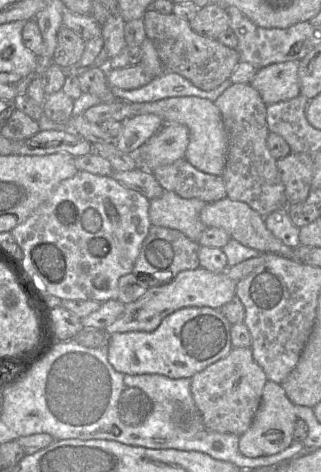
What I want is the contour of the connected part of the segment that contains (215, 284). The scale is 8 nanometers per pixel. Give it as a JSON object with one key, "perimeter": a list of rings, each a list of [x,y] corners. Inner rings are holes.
{"perimeter":[[[201,267],[182,271],[171,282],[158,287],[149,287],[139,299],[125,304],[121,316],[106,326],[104,330],[109,335],[132,331],[152,332],[159,327],[165,317],[181,308],[220,309],[235,296],[236,283],[228,277],[226,272],[214,273]]]}

